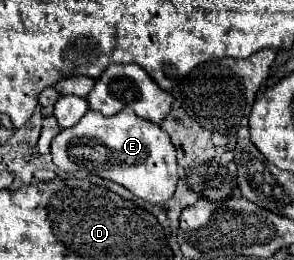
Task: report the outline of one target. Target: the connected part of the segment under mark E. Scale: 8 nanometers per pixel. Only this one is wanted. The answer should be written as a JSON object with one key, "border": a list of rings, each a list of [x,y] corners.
{"border":[[[89,110],[81,122],[71,128],[63,128],[51,140],[53,164],[63,172],[89,172],[111,182],[117,182],[131,190],[135,196],[151,202],[163,204],[173,196],[179,182],[177,154],[171,140],[157,124],[139,118],[133,110],[121,110],[115,116],[103,116]]]}

